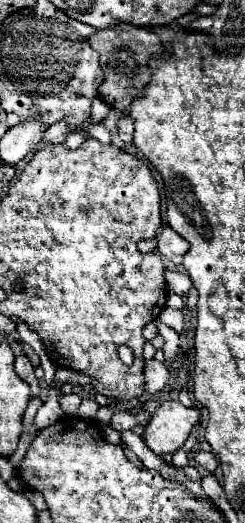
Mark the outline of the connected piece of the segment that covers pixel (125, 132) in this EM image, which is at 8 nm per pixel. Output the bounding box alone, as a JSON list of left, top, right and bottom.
[117,114,133,144]

